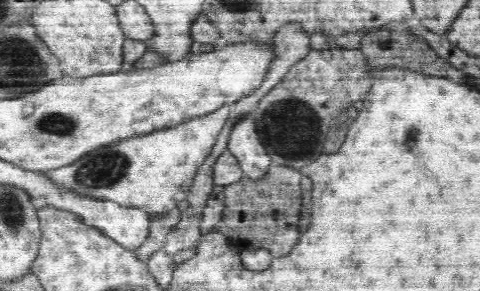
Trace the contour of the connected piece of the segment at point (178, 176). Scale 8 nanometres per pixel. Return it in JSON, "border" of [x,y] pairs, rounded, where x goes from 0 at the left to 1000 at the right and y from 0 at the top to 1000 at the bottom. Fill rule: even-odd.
{"border":[[[463,364],[440,392],[390,416],[381,433],[306,460],[306,474],[273,474],[265,488],[213,505],[146,567],[94,595],[106,619],[165,667],[235,687],[256,708],[298,722],[315,742],[338,739],[367,718],[377,687],[390,687],[415,570],[435,536],[483,368]]]}

